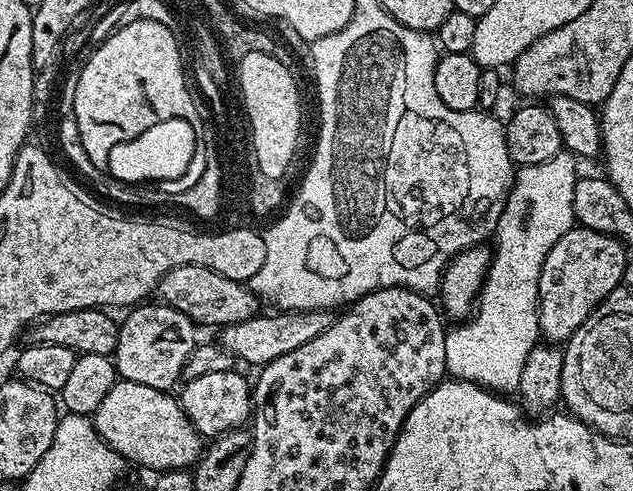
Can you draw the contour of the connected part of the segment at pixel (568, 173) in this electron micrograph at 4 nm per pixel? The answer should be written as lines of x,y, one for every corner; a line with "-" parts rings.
561,149
557,155
550,157
550,161
538,161
538,165
526,165
515,172
502,217
494,232
496,247
492,251
492,264
484,278
484,287
480,291
474,314
467,321
457,322
456,328
453,331
451,328
446,334
446,372
451,378
465,379
497,393
519,392
522,365
526,365
530,349
534,349
541,338
538,281
546,253
558,245
558,241
571,227
577,226
574,213
574,185
578,178
576,163
577,156

